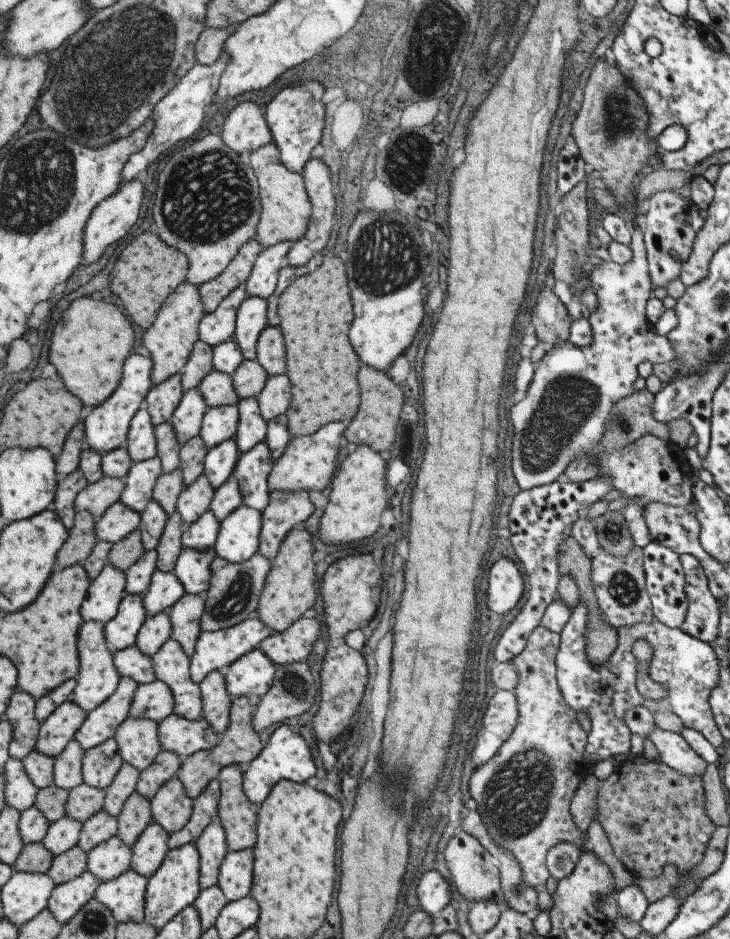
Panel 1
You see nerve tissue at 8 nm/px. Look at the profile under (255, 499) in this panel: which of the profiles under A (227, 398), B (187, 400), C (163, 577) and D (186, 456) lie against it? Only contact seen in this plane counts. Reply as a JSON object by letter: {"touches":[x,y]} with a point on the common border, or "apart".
{"A":"apart","B":"apart","C":"apart","D":"apart"}

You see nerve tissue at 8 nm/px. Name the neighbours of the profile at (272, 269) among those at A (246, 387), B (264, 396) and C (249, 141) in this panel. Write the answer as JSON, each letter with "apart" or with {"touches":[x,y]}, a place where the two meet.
{"A":"apart","B":"apart","C":"apart"}

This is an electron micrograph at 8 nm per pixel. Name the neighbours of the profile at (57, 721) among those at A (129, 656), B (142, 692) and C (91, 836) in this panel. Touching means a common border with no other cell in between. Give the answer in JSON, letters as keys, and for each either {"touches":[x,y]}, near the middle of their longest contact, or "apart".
{"A":"apart","B":"apart","C":"apart"}

